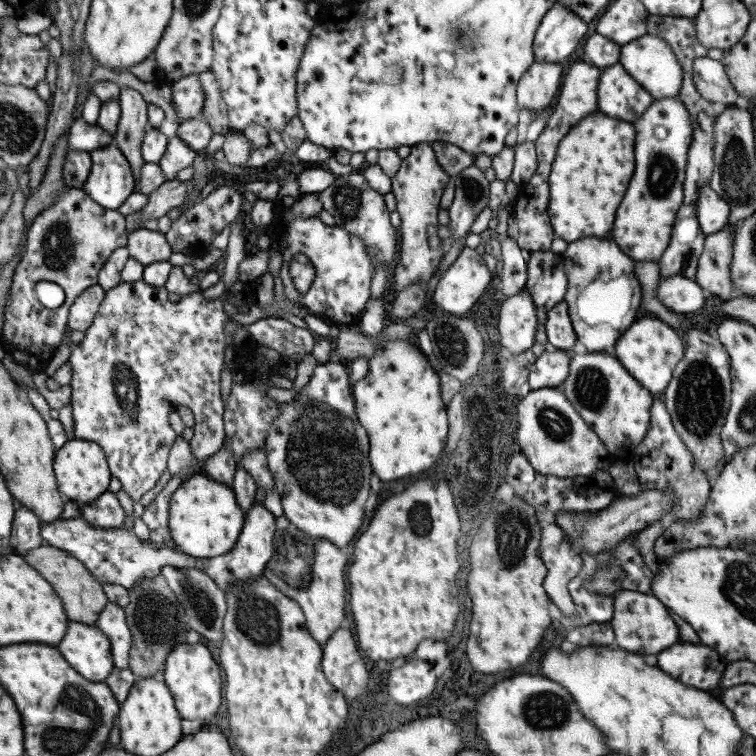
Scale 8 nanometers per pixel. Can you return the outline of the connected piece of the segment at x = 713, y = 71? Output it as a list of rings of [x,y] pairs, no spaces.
[[[706,56],[694,58],[692,79],[699,96],[707,102],[721,106],[734,104],[738,94],[731,86],[720,61]]]

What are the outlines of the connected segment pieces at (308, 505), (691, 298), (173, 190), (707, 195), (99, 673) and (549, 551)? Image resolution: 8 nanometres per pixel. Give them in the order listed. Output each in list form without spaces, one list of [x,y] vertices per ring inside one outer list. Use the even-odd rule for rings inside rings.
[[[326,362],[325,364],[318,364],[313,368],[313,374],[309,378],[309,382],[293,396],[289,402],[282,402],[280,404],[280,411],[277,415],[277,420],[273,420],[271,428],[267,431],[264,440],[264,453],[266,456],[266,463],[273,477],[274,490],[280,493],[280,505],[282,506],[282,515],[295,526],[298,531],[310,536],[311,539],[323,539],[328,540],[331,544],[338,546],[340,549],[355,536],[355,532],[359,530],[361,522],[363,522],[363,502],[369,494],[369,476],[371,476],[371,470],[369,470],[368,458],[368,436],[365,429],[361,427],[361,424],[357,422],[357,415],[354,411],[354,402],[351,393],[351,385],[348,382],[348,373],[345,372],[343,365],[339,363]]]
[[[677,274],[660,277],[656,295],[659,302],[672,312],[691,314],[705,308],[705,291],[695,281]]]
[[[171,179],[163,182],[160,187],[147,194],[149,196],[147,204],[141,208],[141,215],[139,215],[140,223],[135,225],[135,229],[127,229],[127,234],[137,230],[137,228],[143,227],[142,223],[145,220],[157,220],[159,217],[165,215],[170,208],[181,205],[188,192],[193,190],[191,182],[192,179],[184,182]]]
[[[703,185],[697,191],[694,216],[699,230],[710,235],[728,224],[729,205],[721,200],[711,187]]]
[[[69,621],[66,631],[55,647],[67,664],[85,680],[104,681],[114,667],[109,639],[94,624]]]
[[[538,521],[540,524],[540,541],[539,554],[541,560],[546,566],[546,575],[544,576],[542,586],[545,588],[546,595],[550,602],[560,610],[562,616],[572,616],[574,614],[574,604],[567,590],[567,583],[580,571],[582,567],[582,560],[578,552],[573,550],[571,545],[566,540],[563,531],[555,522],[546,523]]]

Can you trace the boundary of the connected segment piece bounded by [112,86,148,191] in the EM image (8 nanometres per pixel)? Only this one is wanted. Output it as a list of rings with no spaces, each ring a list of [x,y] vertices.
[[[122,86],[120,88],[119,94],[118,94],[118,103],[120,106],[120,117],[116,124],[116,131],[114,132],[114,135],[112,136],[112,143],[121,151],[121,154],[123,154],[123,157],[125,158],[125,161],[129,164],[129,167],[132,170],[132,177],[134,178],[134,191],[135,191],[135,180],[138,180],[139,178],[139,169],[141,166],[143,166],[143,160],[141,158],[140,154],[140,146],[145,134],[145,131],[148,126],[148,121],[146,118],[146,104],[145,100],[139,95],[137,91],[134,89],[130,89],[129,87]]]

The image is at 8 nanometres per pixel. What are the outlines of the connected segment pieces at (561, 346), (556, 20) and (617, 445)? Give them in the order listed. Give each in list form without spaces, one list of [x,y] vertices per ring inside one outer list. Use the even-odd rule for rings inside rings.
[[[564,301],[557,302],[547,311],[544,331],[546,332],[547,346],[550,349],[566,352],[573,346],[576,334],[573,332],[568,317],[568,306]]]
[[[555,1],[535,31],[532,42],[534,61],[563,62],[585,36],[587,25]]]
[[[610,351],[607,354],[587,352],[575,355],[569,358],[568,368],[568,376],[560,387],[565,398],[579,413],[581,420],[598,436],[609,454],[629,455],[630,450],[646,434],[650,406],[656,397],[630,376]]]

